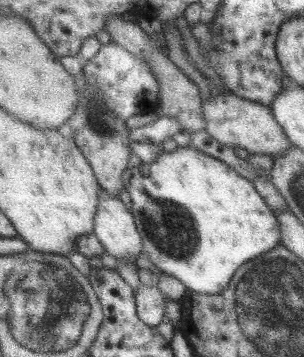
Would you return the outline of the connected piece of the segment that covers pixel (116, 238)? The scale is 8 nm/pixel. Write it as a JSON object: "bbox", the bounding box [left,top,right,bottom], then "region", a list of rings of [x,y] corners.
{"bbox":[95,189,146,263],"region":[[[103,189],[95,233],[109,254],[119,261],[136,263],[138,256],[146,252],[145,238],[133,207],[106,189]]]}

